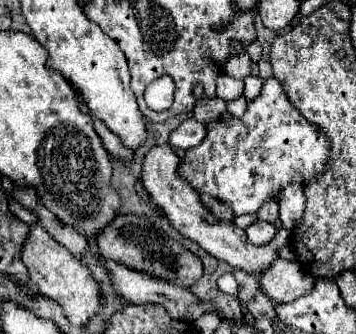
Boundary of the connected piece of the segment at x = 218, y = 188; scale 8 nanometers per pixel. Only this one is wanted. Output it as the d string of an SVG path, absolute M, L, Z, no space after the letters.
M275 77L265 79L261 93L247 103L247 111L241 117L225 113L221 119L205 123L205 139L185 151L181 159L181 177L199 193L231 205L233 215L257 213L267 201L279 199L287 185L305 187L325 169L329 139L317 125L309 125L297 113L283 87Z

